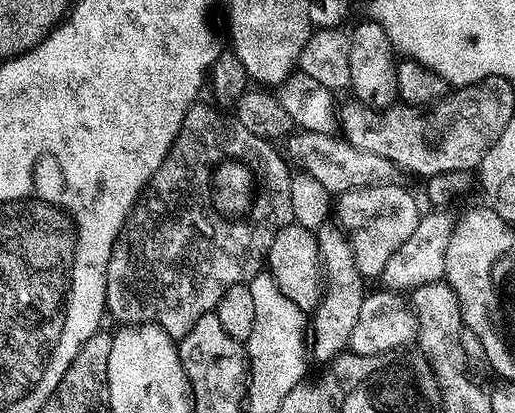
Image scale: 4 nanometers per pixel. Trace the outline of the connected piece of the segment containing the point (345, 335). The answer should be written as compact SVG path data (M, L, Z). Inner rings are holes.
M332 224L316 231L318 256L324 275L324 289L318 307L312 311L312 354L325 360L333 360L349 347L352 328L359 319L360 304L368 293L367 283L356 268L350 251L350 243Z

